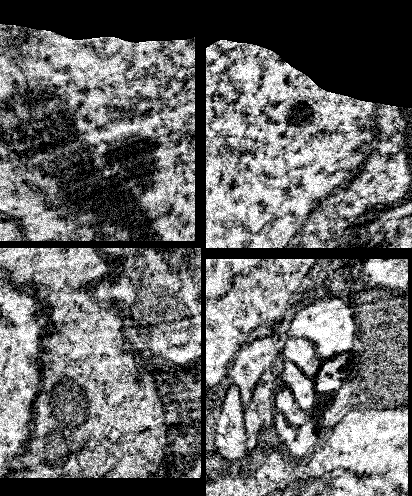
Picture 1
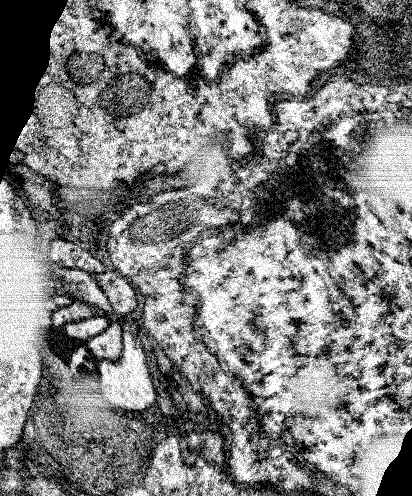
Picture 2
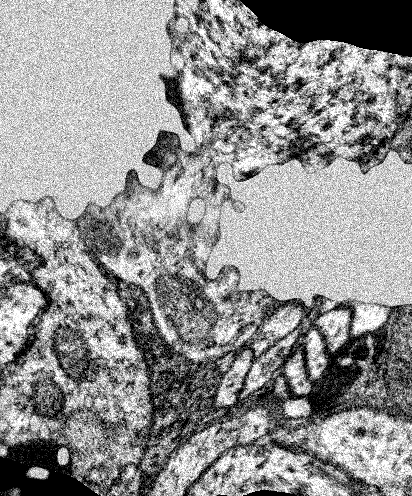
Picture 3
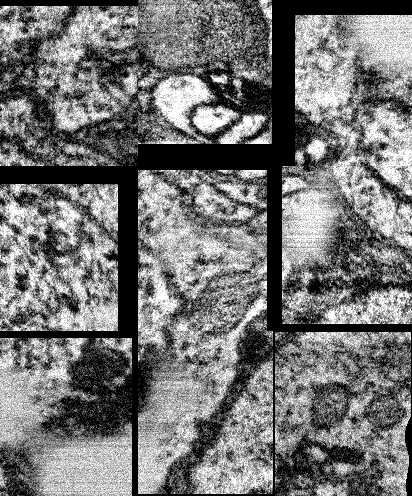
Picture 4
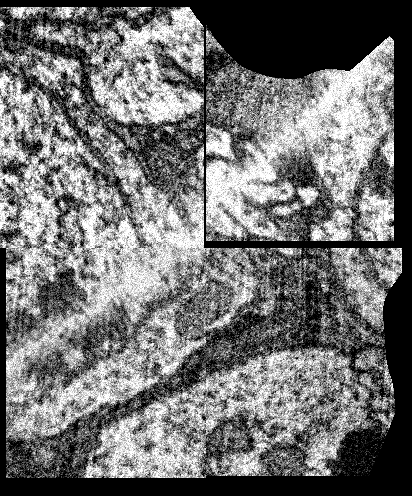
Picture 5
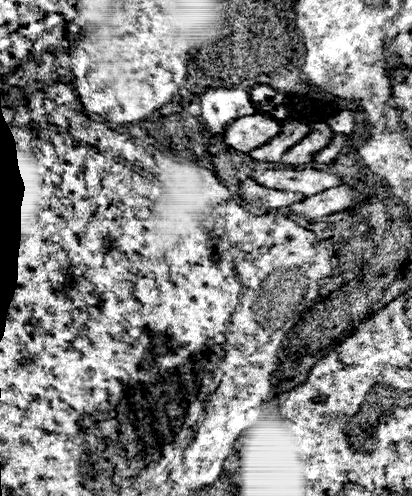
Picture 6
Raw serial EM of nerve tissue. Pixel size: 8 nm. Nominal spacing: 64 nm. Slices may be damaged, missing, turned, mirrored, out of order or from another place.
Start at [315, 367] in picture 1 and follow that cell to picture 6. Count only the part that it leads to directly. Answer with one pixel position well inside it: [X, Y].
[252, 132]

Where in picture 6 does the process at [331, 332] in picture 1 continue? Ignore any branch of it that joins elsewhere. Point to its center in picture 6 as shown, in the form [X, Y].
[219, 107]

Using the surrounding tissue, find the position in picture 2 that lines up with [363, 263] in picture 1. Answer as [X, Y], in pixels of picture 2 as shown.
[179, 432]

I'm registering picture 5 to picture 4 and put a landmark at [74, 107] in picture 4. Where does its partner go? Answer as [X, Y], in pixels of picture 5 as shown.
[126, 94]

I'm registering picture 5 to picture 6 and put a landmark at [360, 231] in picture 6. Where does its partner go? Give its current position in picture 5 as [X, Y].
[287, 277]

